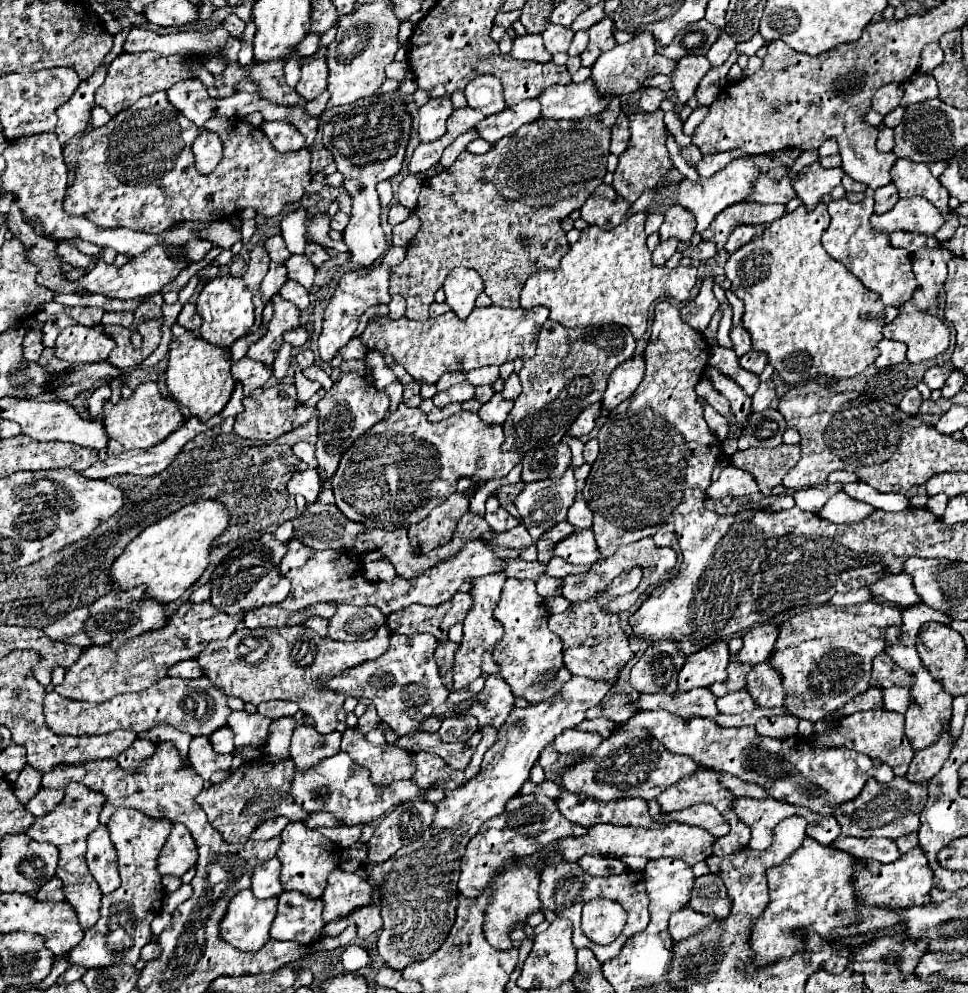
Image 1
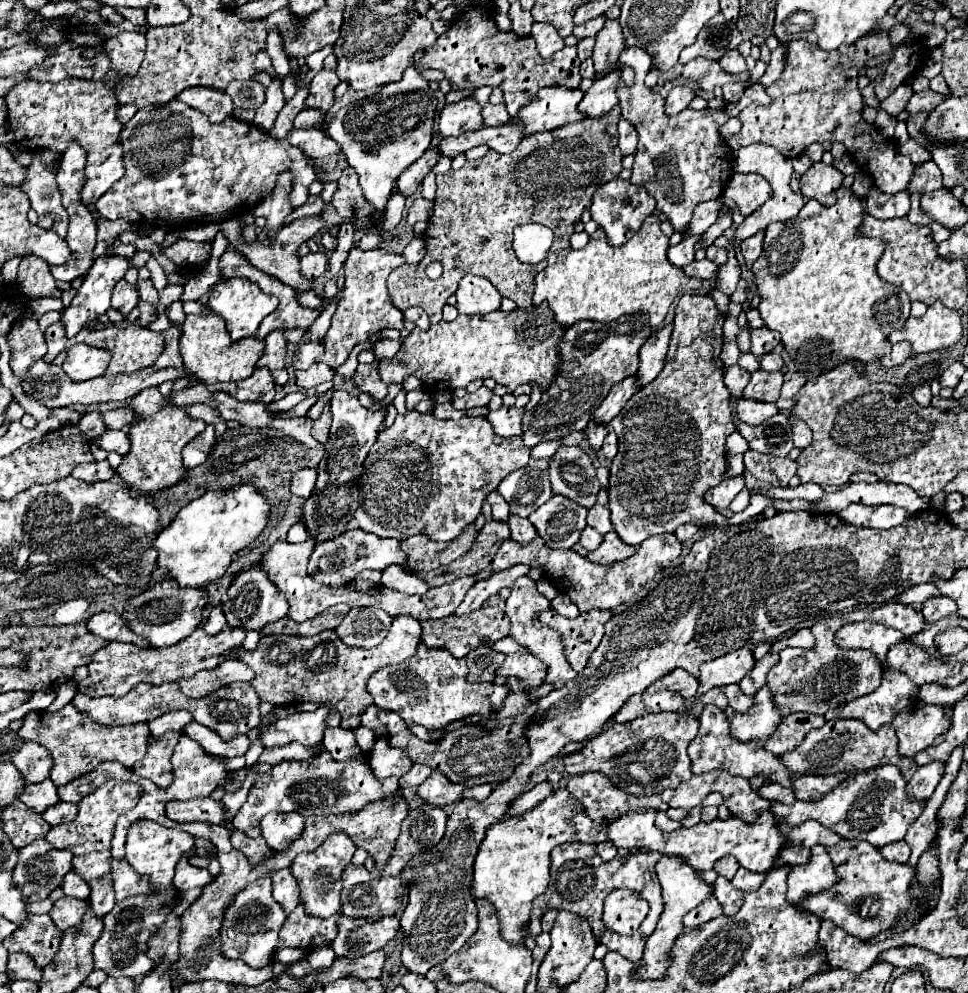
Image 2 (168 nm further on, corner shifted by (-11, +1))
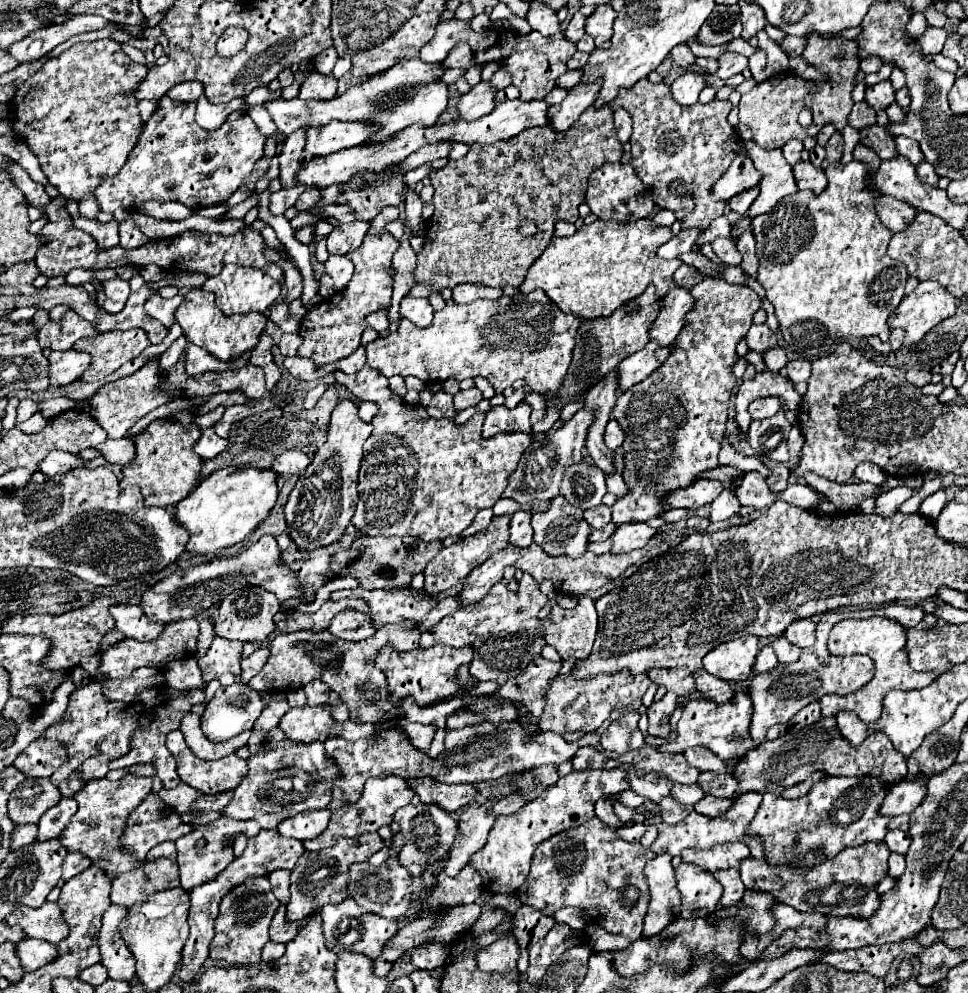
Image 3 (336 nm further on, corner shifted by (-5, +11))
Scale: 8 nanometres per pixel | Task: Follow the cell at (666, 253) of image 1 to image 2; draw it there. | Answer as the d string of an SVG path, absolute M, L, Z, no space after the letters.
M686 236L680 244L676 246L670 246L668 248L668 260L674 264L674 266L686 266L694 260L694 244L696 244L696 236Z

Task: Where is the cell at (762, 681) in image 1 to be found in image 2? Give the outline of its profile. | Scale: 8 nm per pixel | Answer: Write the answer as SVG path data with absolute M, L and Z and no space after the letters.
M764 686L756 692L754 704L746 714L734 714L730 718L730 732L738 740L758 740L764 744L778 728L780 720L780 708L776 708L776 702L772 702L770 688Z

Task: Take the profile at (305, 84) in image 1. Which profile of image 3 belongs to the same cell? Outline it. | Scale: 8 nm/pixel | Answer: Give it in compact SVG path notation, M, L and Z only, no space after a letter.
M312 72L300 88L298 98L302 100L330 100L338 92L338 80L334 76L324 76L320 72Z

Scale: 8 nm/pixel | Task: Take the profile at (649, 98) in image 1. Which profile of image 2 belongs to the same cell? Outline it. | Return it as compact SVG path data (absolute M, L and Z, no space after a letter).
M676 86L666 96L664 110L668 112L668 116L676 116L678 112L682 112L690 104L692 98L694 98L694 94L692 94L692 90L688 86Z

